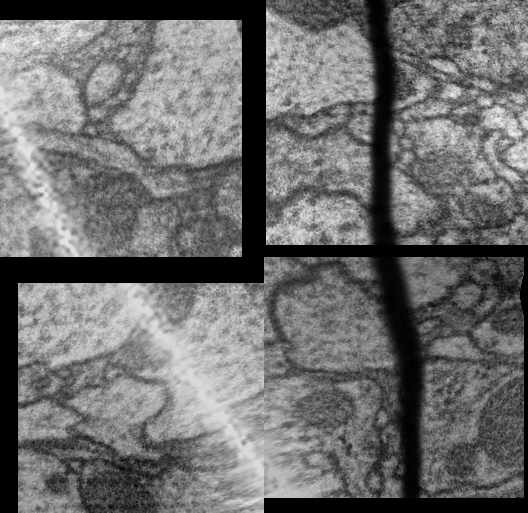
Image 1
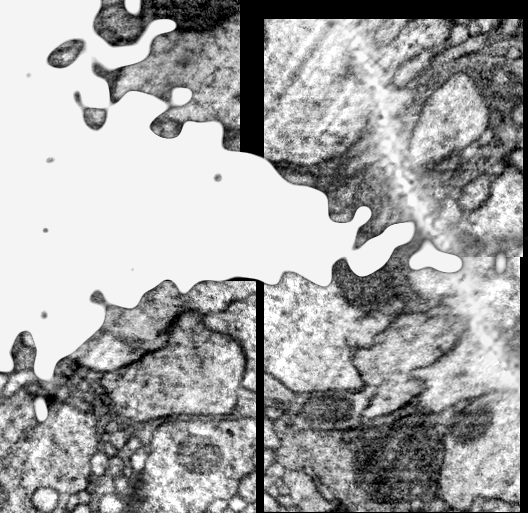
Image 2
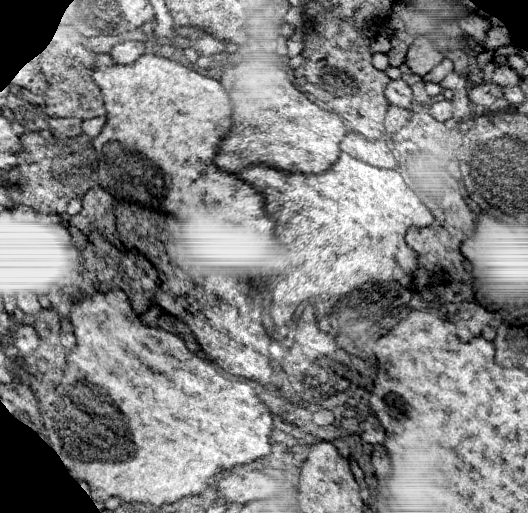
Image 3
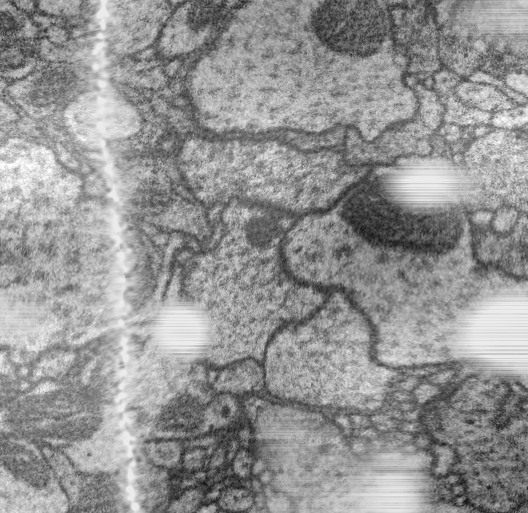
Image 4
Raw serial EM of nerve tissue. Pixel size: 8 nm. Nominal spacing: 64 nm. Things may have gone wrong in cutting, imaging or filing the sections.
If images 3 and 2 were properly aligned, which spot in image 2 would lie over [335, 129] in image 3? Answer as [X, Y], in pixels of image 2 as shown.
[222, 403]

